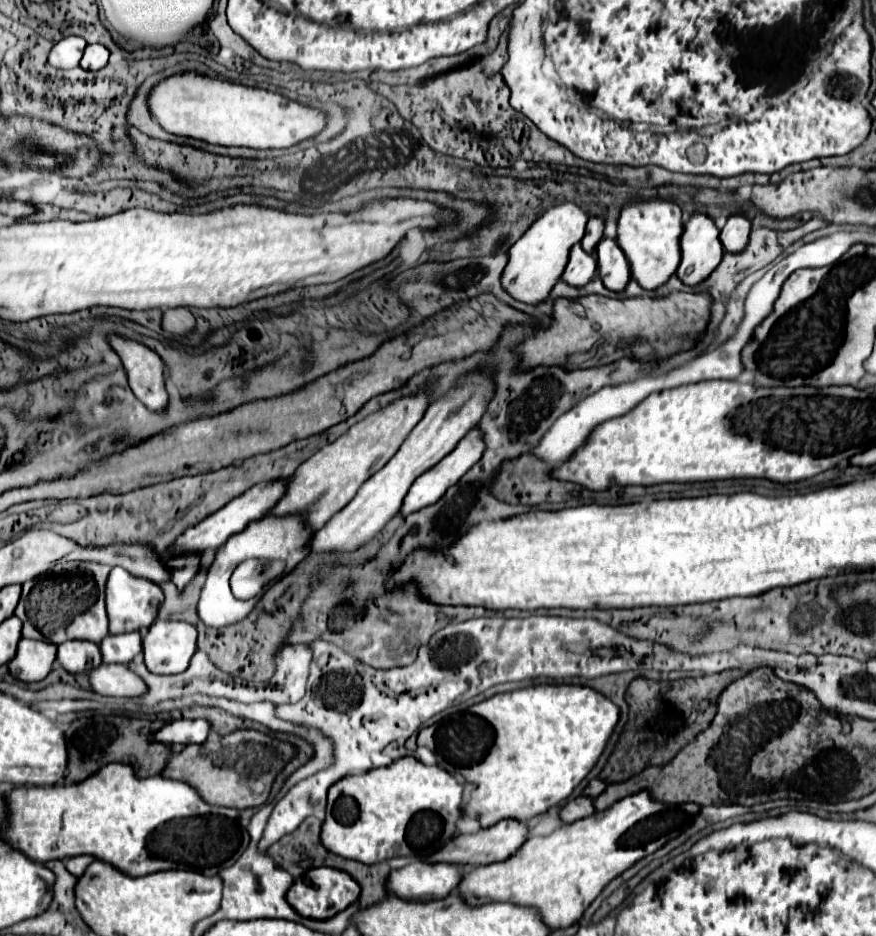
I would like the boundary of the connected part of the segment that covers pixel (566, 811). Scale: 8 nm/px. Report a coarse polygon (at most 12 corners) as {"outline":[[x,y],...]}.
{"outline":[[577,797],[559,811],[563,823],[595,813],[593,799]]}

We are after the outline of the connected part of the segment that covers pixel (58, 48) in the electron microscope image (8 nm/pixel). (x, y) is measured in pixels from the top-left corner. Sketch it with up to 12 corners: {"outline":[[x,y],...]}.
{"outline":[[67,37],[53,45],[49,65],[79,67],[85,41]]}

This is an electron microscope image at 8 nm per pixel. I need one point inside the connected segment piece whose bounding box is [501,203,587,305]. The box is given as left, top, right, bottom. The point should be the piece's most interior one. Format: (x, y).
(536, 262)

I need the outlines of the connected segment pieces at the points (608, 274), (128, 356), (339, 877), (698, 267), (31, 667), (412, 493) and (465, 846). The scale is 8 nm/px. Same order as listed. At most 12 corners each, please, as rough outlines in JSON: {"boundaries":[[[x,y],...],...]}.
{"boundaries":[[[617,241],[597,245],[597,271],[607,289],[625,291],[631,269]],[[117,335],[111,345],[125,365],[129,387],[151,411],[169,395],[161,357]],[[311,869],[287,903],[301,917],[329,919],[361,891],[345,871]],[[695,213],[681,237],[677,277],[705,281],[723,259],[719,229]],[[21,639],[9,671],[23,683],[43,681],[57,645]],[[479,429],[415,479],[403,515],[437,503],[481,459]],[[503,819],[445,843],[431,863],[489,865],[527,839],[525,823]]]}

